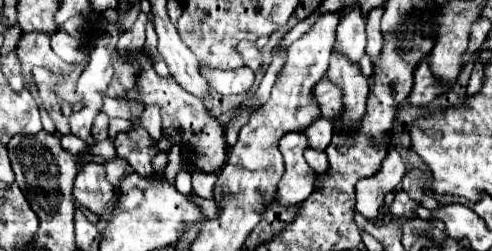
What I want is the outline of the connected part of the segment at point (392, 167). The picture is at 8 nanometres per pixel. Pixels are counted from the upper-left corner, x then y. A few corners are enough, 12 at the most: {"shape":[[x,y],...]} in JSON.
{"shape":[[395,146],[371,178],[357,182],[355,208],[375,218],[383,196],[401,182],[405,164]]}

